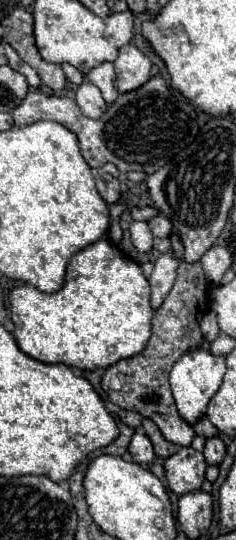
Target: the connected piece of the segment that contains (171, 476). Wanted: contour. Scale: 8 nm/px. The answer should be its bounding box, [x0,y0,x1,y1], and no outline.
[165,448,207,496]

